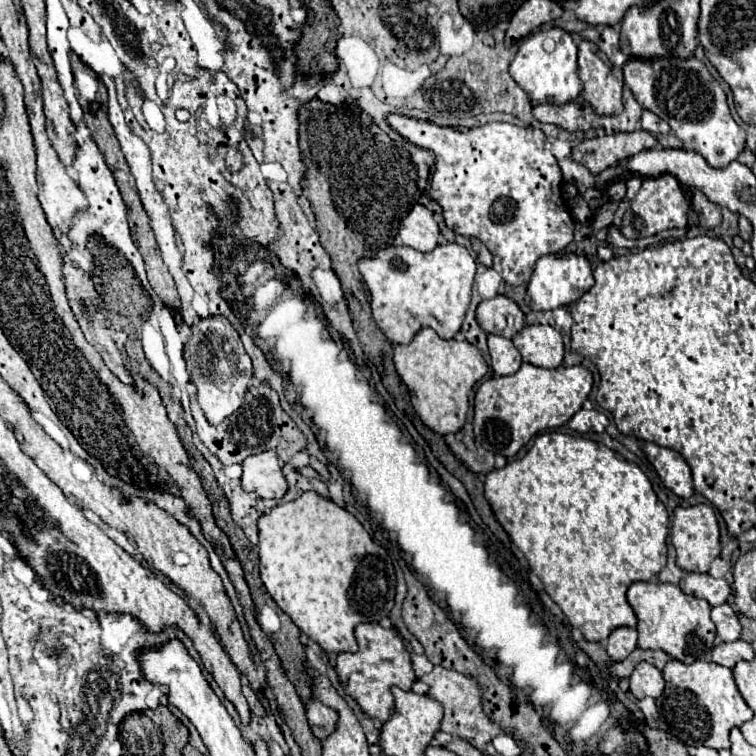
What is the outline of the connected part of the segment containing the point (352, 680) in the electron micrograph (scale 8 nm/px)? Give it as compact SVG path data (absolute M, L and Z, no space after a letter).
M379 623L357 625L355 637L359 643L359 651L337 655L337 659L335 659L337 675L339 675L347 695L351 695L369 717L389 721L389 717L395 711L395 699L393 699L391 687L409 691L417 679L415 671L413 671L409 649L395 629L383 629Z

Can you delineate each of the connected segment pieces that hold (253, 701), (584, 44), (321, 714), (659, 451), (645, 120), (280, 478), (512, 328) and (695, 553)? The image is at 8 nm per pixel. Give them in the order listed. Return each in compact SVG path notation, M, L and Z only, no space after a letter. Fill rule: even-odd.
M241 673L240 675L241 683L243 683L243 695L245 695L247 703L249 703L249 709L251 709L255 715L259 715L259 717L265 717L265 715L267 715L267 711L263 709L263 703L261 703L261 701L259 701L259 697L253 693L253 689L251 689L251 685L249 685L247 677Z
M587 39L579 43L579 79L583 81L583 99L599 115L623 111L623 71L613 67L607 55Z
M311 701L307 705L307 719L309 719L313 735L319 741L325 741L335 731L337 721L339 721L339 713L335 709L323 705L321 701Z
M655 443L643 445L643 451L647 453L647 459L653 463L657 475L669 487L675 495L689 499L693 495L693 477L687 461L673 449L659 447Z
M643 111L641 127L645 131L649 131L649 133L661 133L661 135L669 133L669 125L663 119L659 119L655 113L651 113L651 111Z
M271 451L251 455L243 461L241 485L247 493L255 493L263 499L281 499L289 489L279 457Z
M497 295L479 303L477 323L487 333L497 333L511 339L515 333L519 333L519 329L525 327L525 315L511 297Z
M701 503L693 507L677 507L673 515L671 525L671 543L677 551L677 565L683 571L695 571L695 573L707 573L711 563L721 557L721 539L719 539L719 523L715 517L715 511Z

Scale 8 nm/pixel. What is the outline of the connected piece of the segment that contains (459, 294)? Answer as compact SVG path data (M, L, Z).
M441 243L435 251L421 253L411 247L391 245L387 249L381 249L373 259L361 259L359 271L371 291L373 319L389 341L403 345L411 343L413 337L425 327L431 327L441 339L453 339L461 331L471 301L471 287L475 277L475 259L469 255L465 247L457 243Z

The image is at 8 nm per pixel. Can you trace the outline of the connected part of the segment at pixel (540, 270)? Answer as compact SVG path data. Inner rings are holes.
M545 255L537 261L535 271L531 275L529 287L527 287L527 295L525 301L533 311L551 311L557 307L567 307L575 301L579 301L579 297L583 297L583 293L587 293L587 289L593 287L593 271L589 261L583 255Z

